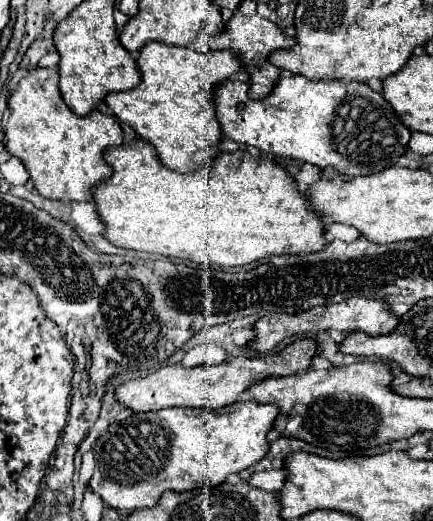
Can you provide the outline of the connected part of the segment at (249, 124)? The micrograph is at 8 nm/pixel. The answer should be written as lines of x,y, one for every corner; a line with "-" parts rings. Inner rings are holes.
292,75
282,77
272,95
264,99
252,99
248,89
248,83
228,79
214,91
216,115
224,137
236,143
302,159
320,169
334,167
348,177
384,171
396,165
398,157
408,149
412,133
382,93
372,91
366,83
350,83
348,93
348,83
344,81
310,81
302,75

